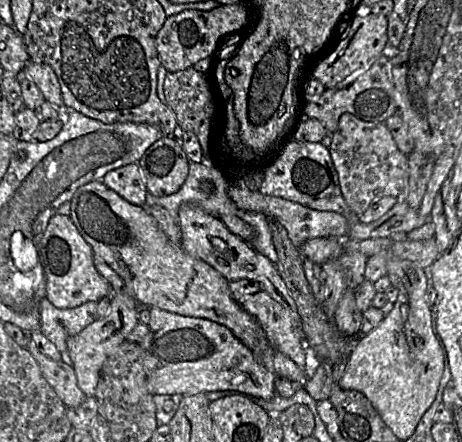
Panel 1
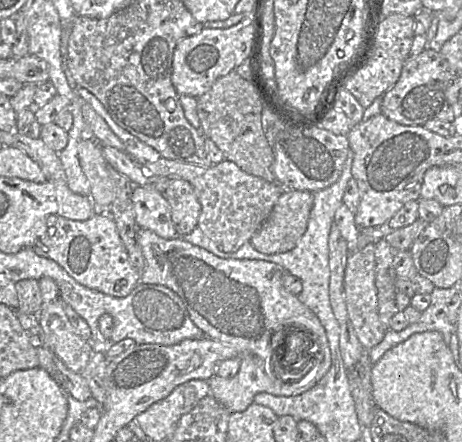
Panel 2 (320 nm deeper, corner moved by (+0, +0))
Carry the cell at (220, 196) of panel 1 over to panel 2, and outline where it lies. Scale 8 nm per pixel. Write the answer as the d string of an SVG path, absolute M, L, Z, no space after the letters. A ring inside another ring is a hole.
M348 152L347 159L344 164L344 168L341 172L339 179L332 184L330 187L316 191L313 193L313 207L310 212L307 229L303 236L298 241L297 245L290 251L285 253L275 253L275 254L263 254L257 251L250 242L244 243L236 252L223 252L219 247L210 240L200 228L196 227L189 234L181 236L181 238L195 246L201 247L217 257L223 259L249 259L249 260L262 260L266 262L275 263L288 273L296 276L300 279L302 283L302 290L297 295L298 299L307 306L320 320L321 324L325 328L327 339L329 342L329 349L324 351L324 360L320 367L314 369L311 376L316 378L310 378L312 380L321 379L329 370L332 360L331 354L333 356L333 362L336 362L337 358L341 358L343 362L343 357L339 348L339 337L340 328L337 319L333 313L330 297L329 297L329 282L330 282L330 269L329 269L329 235L331 227L334 221L334 216L336 211L339 209L343 202L343 195L348 182L352 178L352 164L353 164L354 153Z

